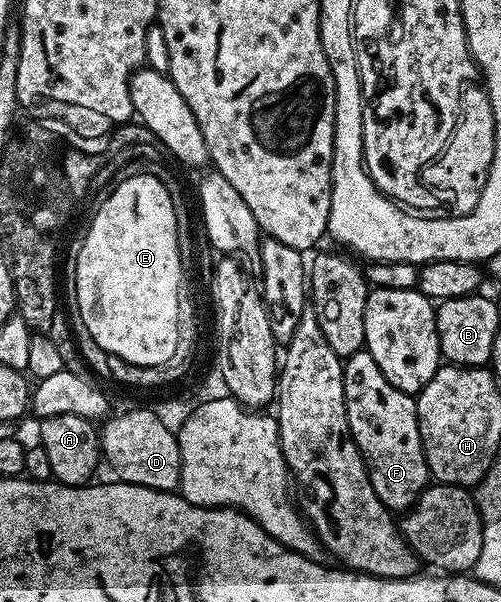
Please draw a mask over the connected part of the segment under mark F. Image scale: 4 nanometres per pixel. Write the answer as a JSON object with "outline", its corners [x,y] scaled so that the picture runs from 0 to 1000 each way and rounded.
{"outline":[[[727,580],[687,598],[683,631],[695,706],[731,769],[743,812],[780,850],[808,852],[862,796],[850,754],[842,749],[828,658],[784,643],[766,620],[758,620],[758,606],[743,600],[743,586]]]}

